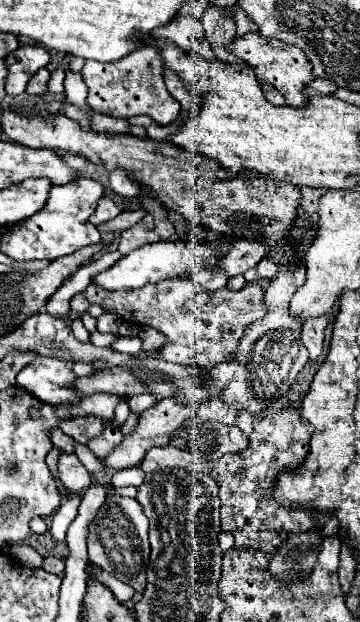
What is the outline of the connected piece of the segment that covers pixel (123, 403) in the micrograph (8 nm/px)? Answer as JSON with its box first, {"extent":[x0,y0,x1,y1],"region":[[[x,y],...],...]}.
{"extent":[114,397,130,425],"region":[[[122,397],[120,399],[120,403],[118,403],[115,409],[114,413],[115,419],[120,425],[123,425],[127,420],[129,414],[130,414],[130,407],[128,404],[128,399],[126,397]]]}

